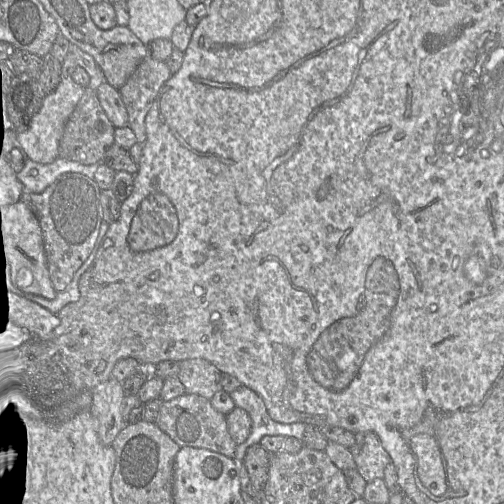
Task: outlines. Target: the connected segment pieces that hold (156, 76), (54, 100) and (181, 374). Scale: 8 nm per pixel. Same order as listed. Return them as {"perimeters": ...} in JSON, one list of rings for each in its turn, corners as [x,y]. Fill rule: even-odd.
{"perimeters":[[[[148,55],[119,89],[128,113],[128,126],[140,144],[144,144],[147,139],[145,117],[171,75],[167,63]]],[[[63,77],[57,88],[44,96],[40,109],[35,113],[27,127],[18,133],[21,145],[28,159],[40,164],[48,164],[58,157],[58,148],[64,127],[77,103],[85,92],[85,88],[77,84],[71,77]]],[[[202,358],[181,361],[177,377],[184,385],[186,393],[197,394],[208,400],[222,389],[222,372]]]]}

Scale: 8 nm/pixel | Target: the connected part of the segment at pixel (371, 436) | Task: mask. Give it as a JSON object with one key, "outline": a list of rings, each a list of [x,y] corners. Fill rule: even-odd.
{"outline":[[[371,431],[355,434],[355,444],[349,448],[356,469],[366,482],[384,477],[384,470],[391,458],[379,437]]]}

